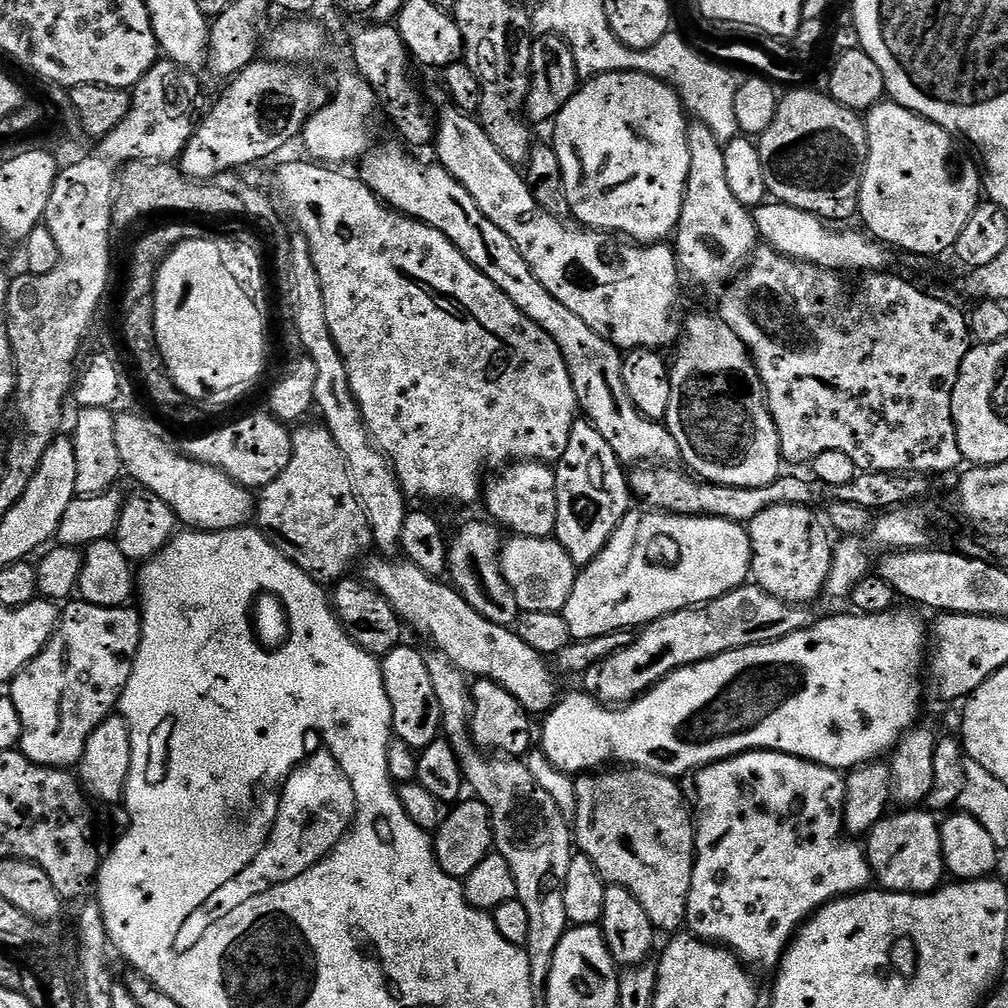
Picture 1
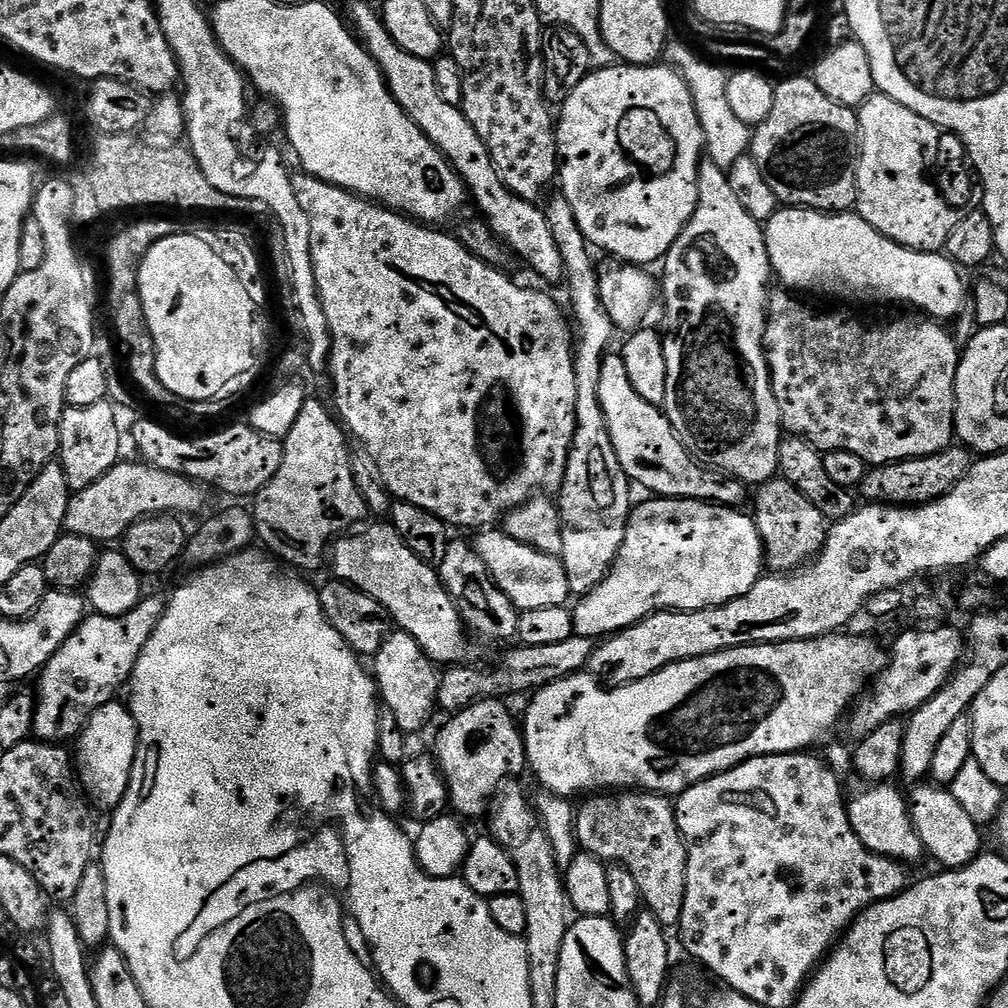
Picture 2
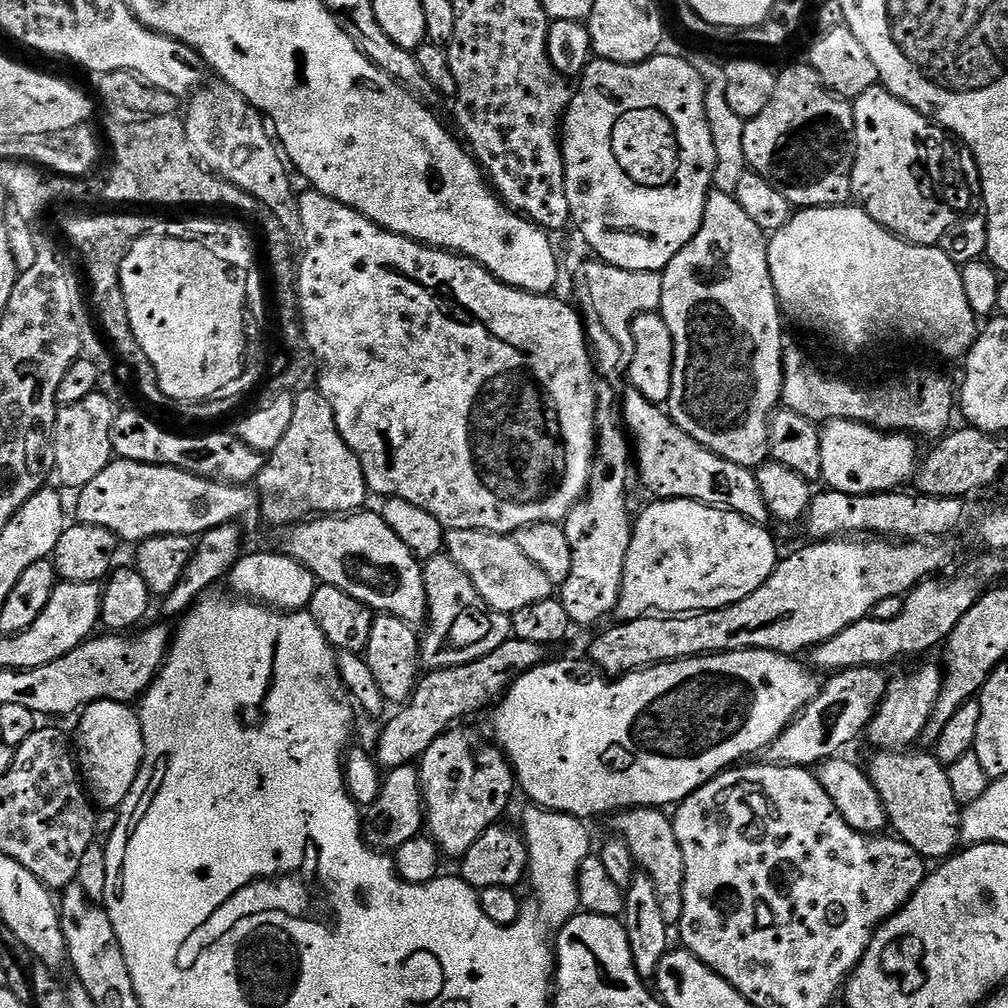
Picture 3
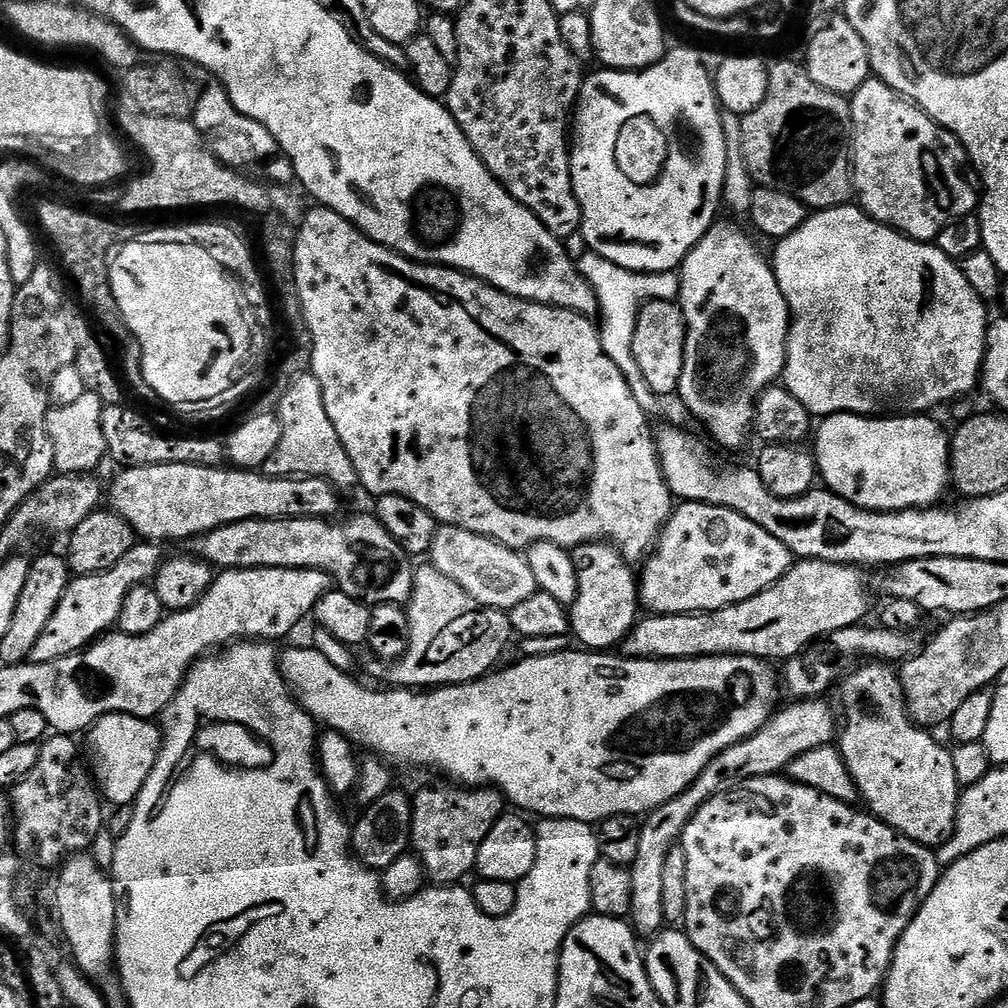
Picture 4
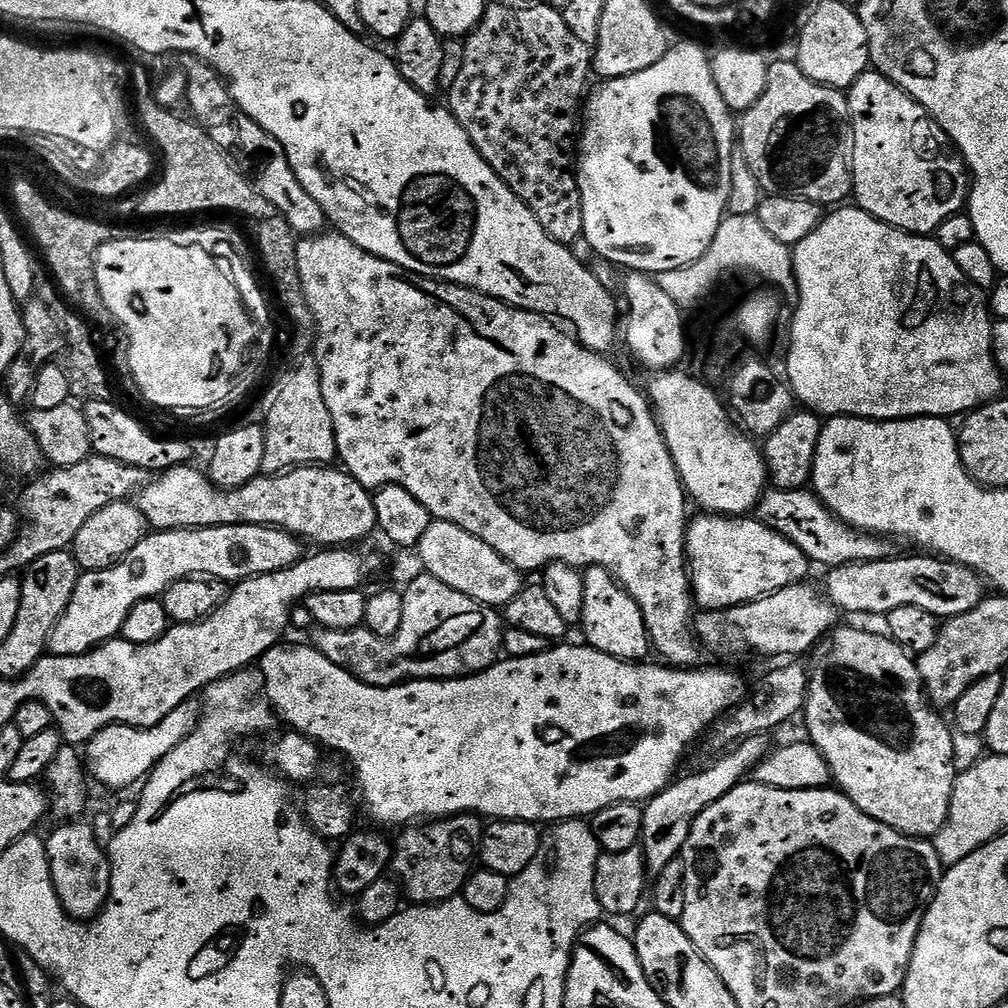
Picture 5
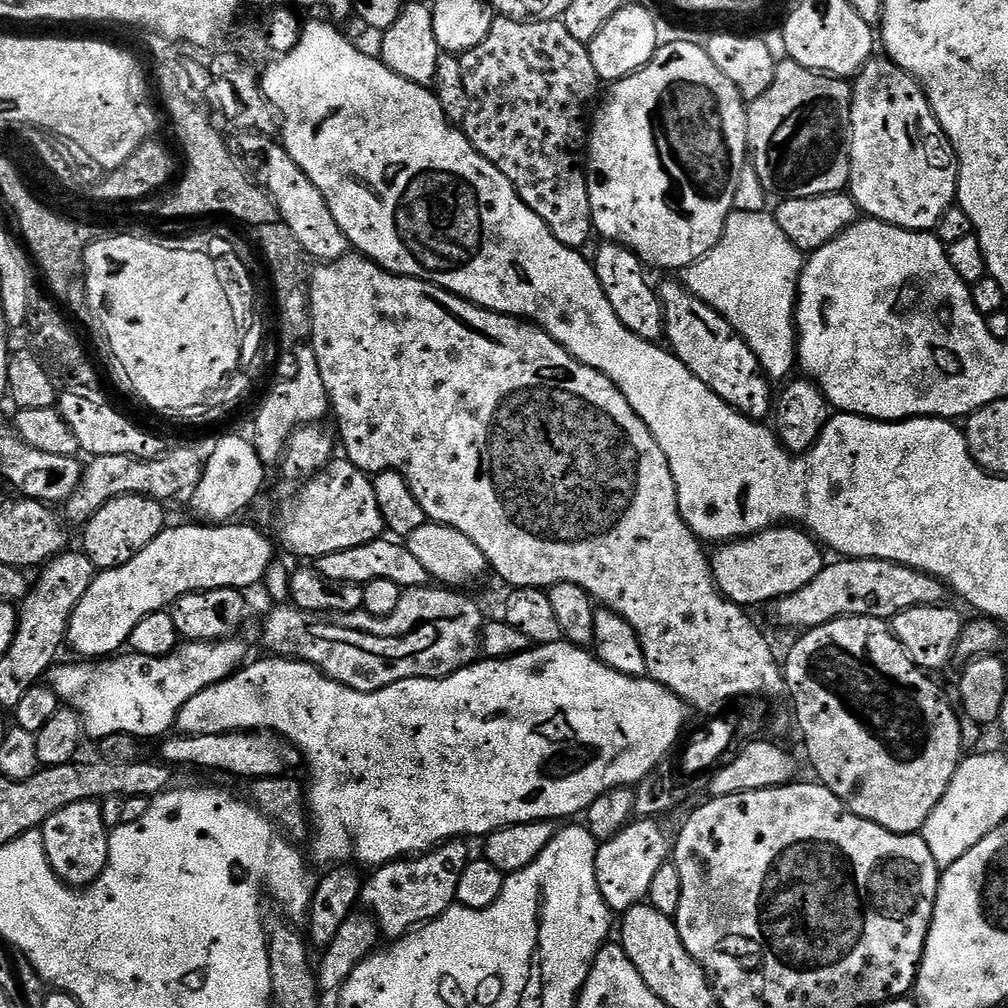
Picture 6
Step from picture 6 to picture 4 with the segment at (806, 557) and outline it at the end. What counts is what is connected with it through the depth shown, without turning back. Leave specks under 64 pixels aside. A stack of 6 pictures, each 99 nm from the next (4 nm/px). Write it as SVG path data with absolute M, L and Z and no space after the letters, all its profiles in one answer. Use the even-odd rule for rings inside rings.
M684 502L669 516L668 521L664 524L663 530L660 532L658 547L643 561L642 567L644 567L644 573L641 571L638 576L638 600L643 607L644 604L648 607L647 611L649 613L659 614L661 616L683 616L685 614L722 610L731 604L746 602L746 598L754 598L754 594L766 590L774 582L782 579L788 572L788 569L792 567L793 563L794 557L792 552L786 550L786 546L782 546L782 542L778 542L778 538L774 538L774 534L766 534L766 530L762 530L762 526L750 522L750 518L738 514L734 509L719 508L713 504L690 504Z

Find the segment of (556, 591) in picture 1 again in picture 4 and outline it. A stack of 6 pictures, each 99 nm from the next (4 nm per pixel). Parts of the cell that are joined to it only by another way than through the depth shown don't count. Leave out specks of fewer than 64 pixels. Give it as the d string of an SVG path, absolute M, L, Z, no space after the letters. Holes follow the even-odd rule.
M453 524L437 527L430 562L435 568L442 570L446 578L454 578L454 582L458 582L458 586L462 586L466 594L488 608L510 610L538 591L528 561L517 549L507 548L497 540L462 530Z

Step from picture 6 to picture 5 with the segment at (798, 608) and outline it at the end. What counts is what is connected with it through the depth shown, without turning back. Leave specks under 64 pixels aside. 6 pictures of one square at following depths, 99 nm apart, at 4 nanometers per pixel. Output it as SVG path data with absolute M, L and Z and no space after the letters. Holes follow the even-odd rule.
M896 554L887 560L847 564L831 569L827 573L826 599L841 613L861 612L864 616L880 618L887 617L890 610L898 610L898 606L918 606L918 610L926 610L938 618L947 618L966 614L985 599L985 581L973 568L931 554L912 555L916 556Z

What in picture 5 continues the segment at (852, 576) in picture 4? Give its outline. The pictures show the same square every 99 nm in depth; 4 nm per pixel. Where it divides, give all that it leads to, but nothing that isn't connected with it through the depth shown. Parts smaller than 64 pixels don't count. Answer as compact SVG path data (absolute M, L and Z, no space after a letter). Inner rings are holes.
M808 582L791 584L736 608L701 611L694 620L694 636L712 652L723 648L753 648L768 656L784 656L780 658L796 658L799 652L811 653L833 631L838 612L822 595L821 589L819 592L810 585Z

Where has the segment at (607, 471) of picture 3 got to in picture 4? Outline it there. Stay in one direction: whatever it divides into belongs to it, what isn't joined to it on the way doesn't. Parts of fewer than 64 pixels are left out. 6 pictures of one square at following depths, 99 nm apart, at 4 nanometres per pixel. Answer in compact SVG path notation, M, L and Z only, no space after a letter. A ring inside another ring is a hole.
M607 542L579 544L572 552L578 594L570 606L570 632L588 650L612 650L623 645L638 619L638 576L623 554Z

